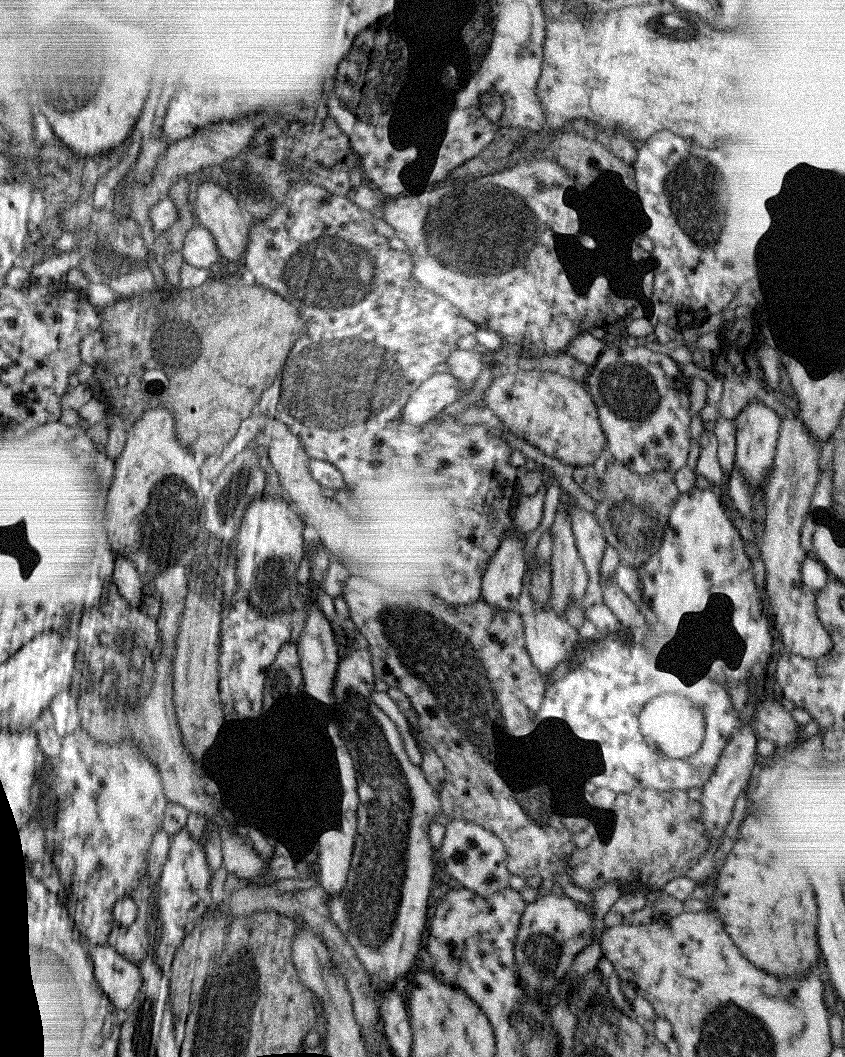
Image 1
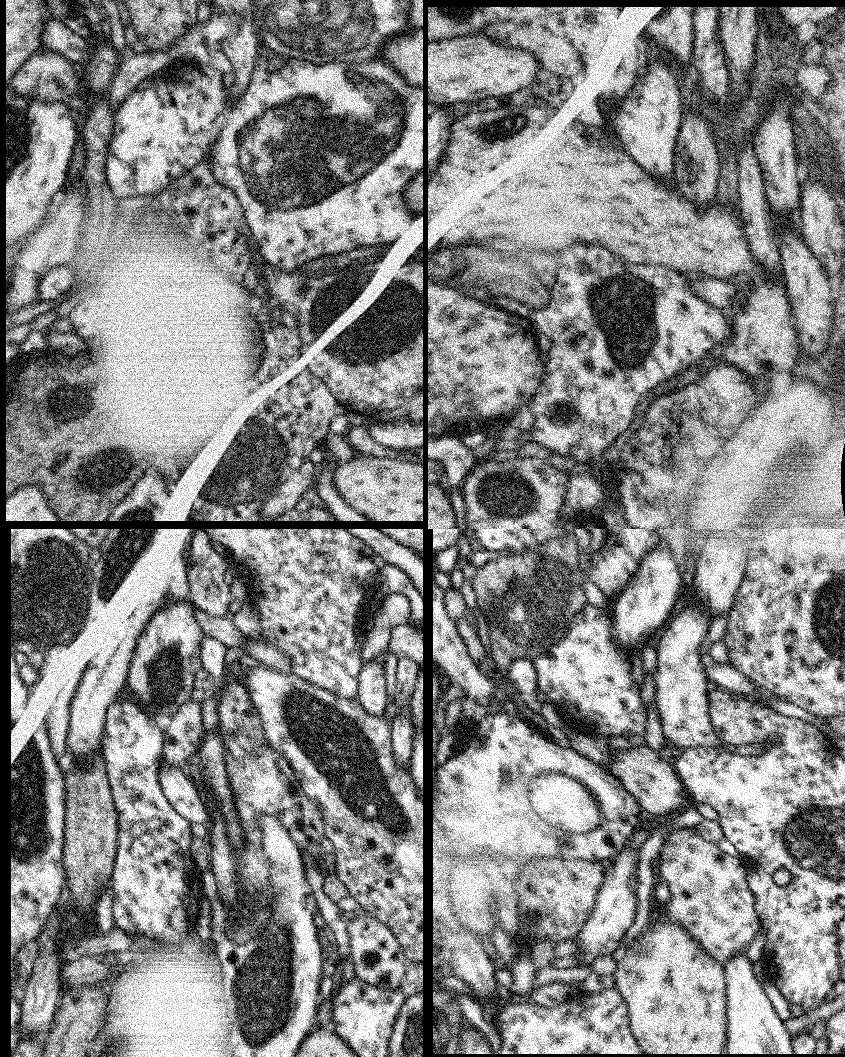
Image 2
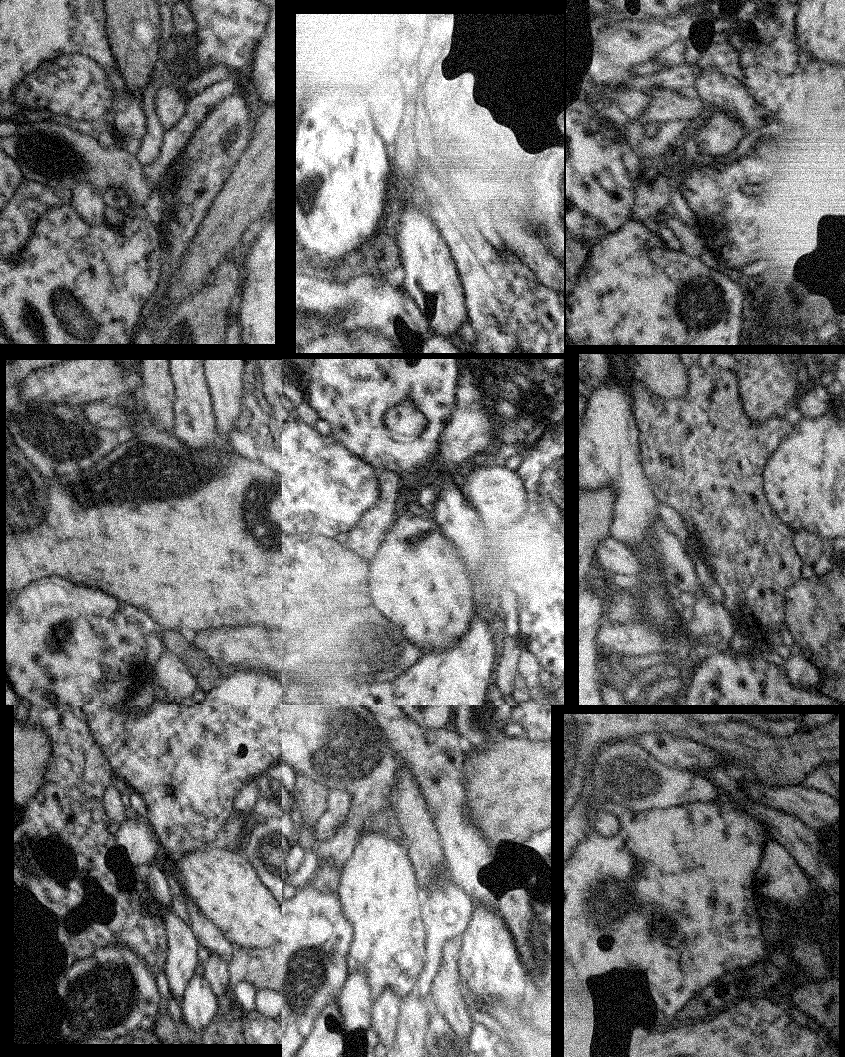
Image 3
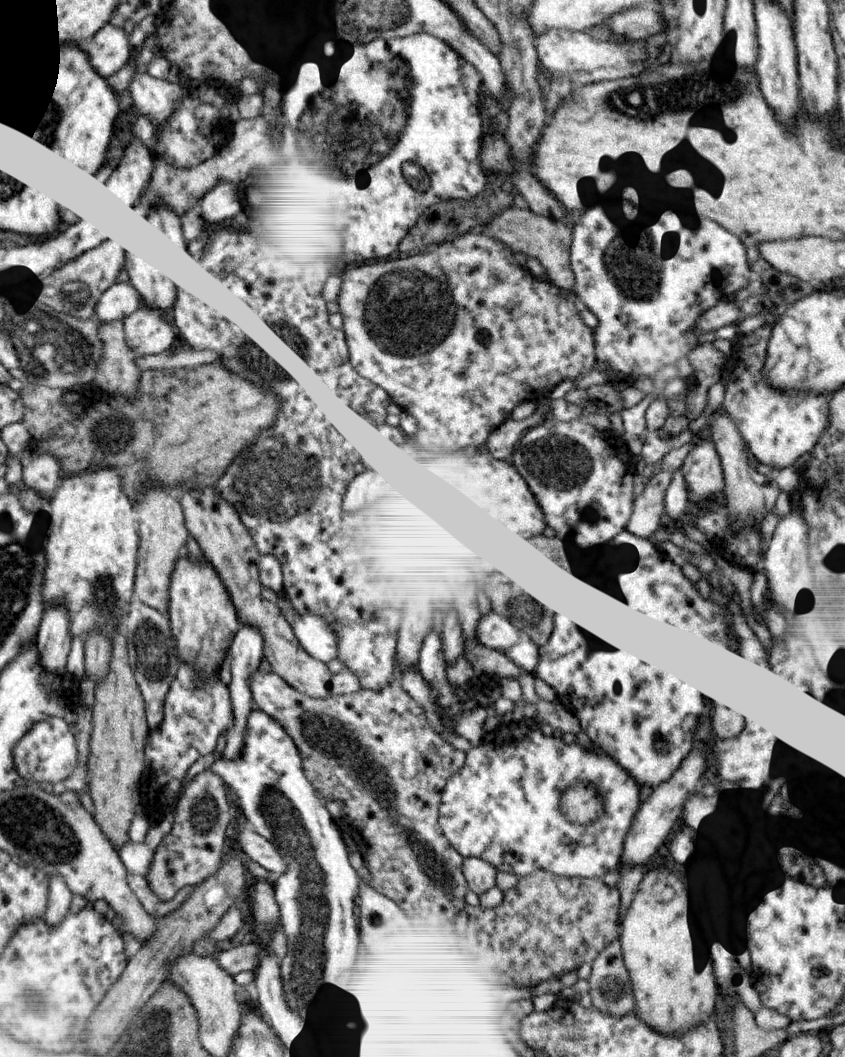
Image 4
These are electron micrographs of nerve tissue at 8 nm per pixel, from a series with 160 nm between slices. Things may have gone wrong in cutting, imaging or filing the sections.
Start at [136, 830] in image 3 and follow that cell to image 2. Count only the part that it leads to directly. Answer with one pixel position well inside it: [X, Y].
[286, 499]

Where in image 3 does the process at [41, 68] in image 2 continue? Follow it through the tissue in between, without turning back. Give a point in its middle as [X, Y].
[387, 100]

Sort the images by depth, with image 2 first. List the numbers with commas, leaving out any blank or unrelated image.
2, 1, 4, 3

